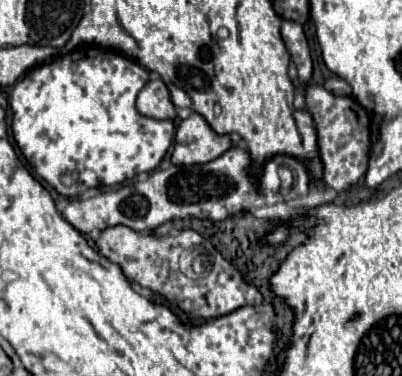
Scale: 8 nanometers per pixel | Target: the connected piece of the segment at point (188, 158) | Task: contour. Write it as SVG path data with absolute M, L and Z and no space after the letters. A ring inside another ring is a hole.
M192 113L180 123L174 141L174 165L208 163L226 153L232 145L230 135L218 135L200 113Z

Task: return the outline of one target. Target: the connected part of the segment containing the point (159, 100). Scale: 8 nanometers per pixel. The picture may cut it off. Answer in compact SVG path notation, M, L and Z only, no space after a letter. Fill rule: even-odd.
M152 79L140 93L136 101L138 111L152 119L176 119L176 107L170 99L170 91L162 79Z

